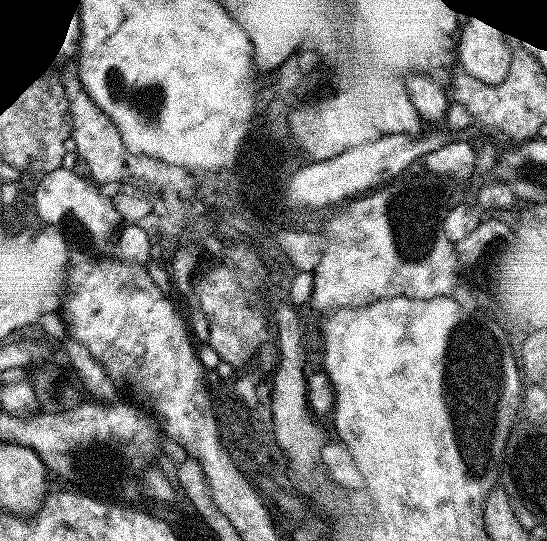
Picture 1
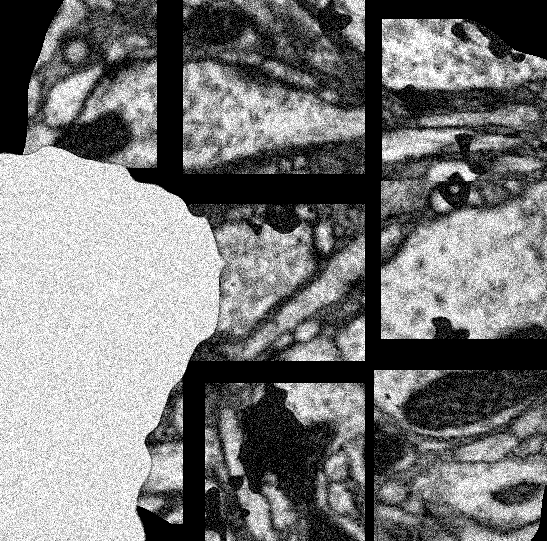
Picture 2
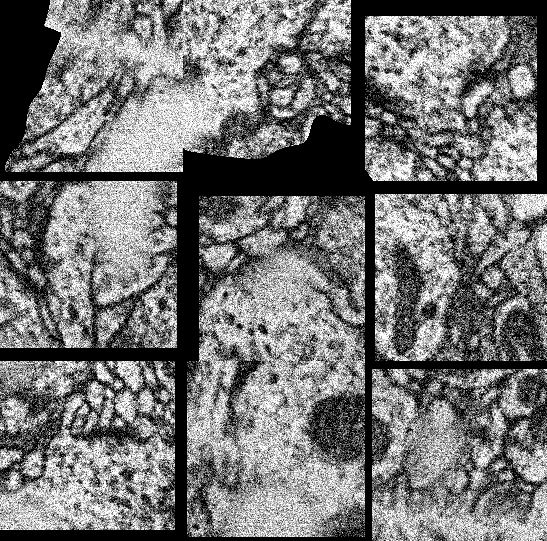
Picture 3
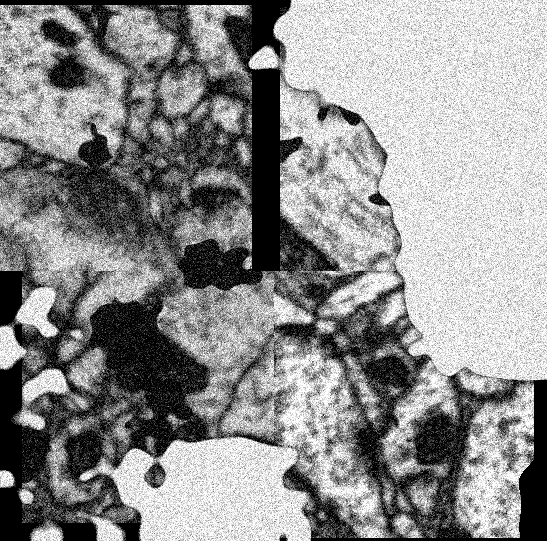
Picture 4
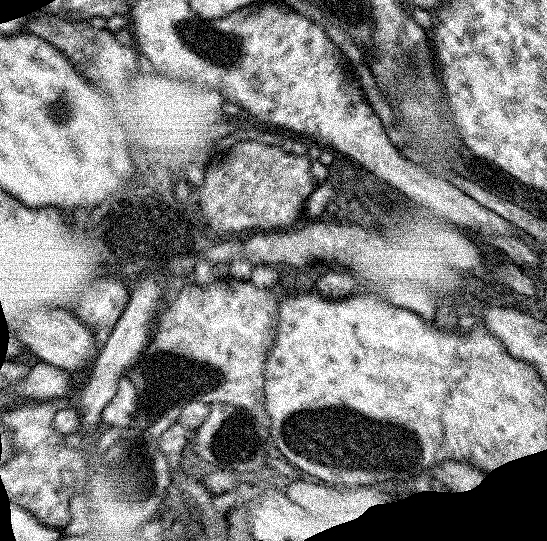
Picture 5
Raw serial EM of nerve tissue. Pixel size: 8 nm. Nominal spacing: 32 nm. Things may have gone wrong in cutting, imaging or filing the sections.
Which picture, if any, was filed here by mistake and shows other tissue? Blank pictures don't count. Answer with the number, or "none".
3

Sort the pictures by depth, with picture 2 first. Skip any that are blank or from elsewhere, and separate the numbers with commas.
2, 5, 4, 1

